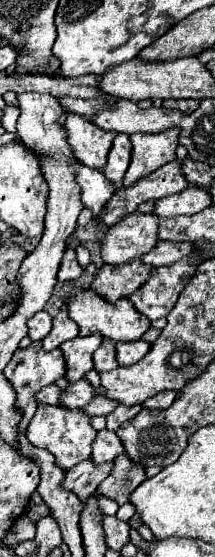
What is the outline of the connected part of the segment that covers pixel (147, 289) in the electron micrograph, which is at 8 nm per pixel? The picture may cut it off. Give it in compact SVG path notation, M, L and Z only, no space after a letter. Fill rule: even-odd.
M187 257L171 265L153 267L147 283L139 287L133 295L129 295L129 301L149 321L167 317L173 305L177 303L183 287L189 283L193 273L197 271L197 265L199 261L195 257L191 259Z

